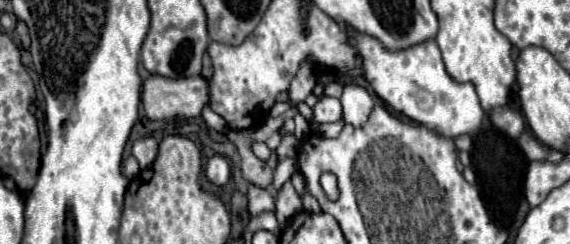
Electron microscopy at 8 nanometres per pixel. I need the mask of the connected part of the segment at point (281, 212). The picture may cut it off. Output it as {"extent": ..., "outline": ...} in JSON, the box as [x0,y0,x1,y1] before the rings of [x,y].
{"extent":[276,184,302,228],"outline":[[[284,184],[276,194],[276,218],[280,222],[280,228],[284,228],[286,220],[298,212],[302,212],[302,202],[300,202],[294,186]]]}

